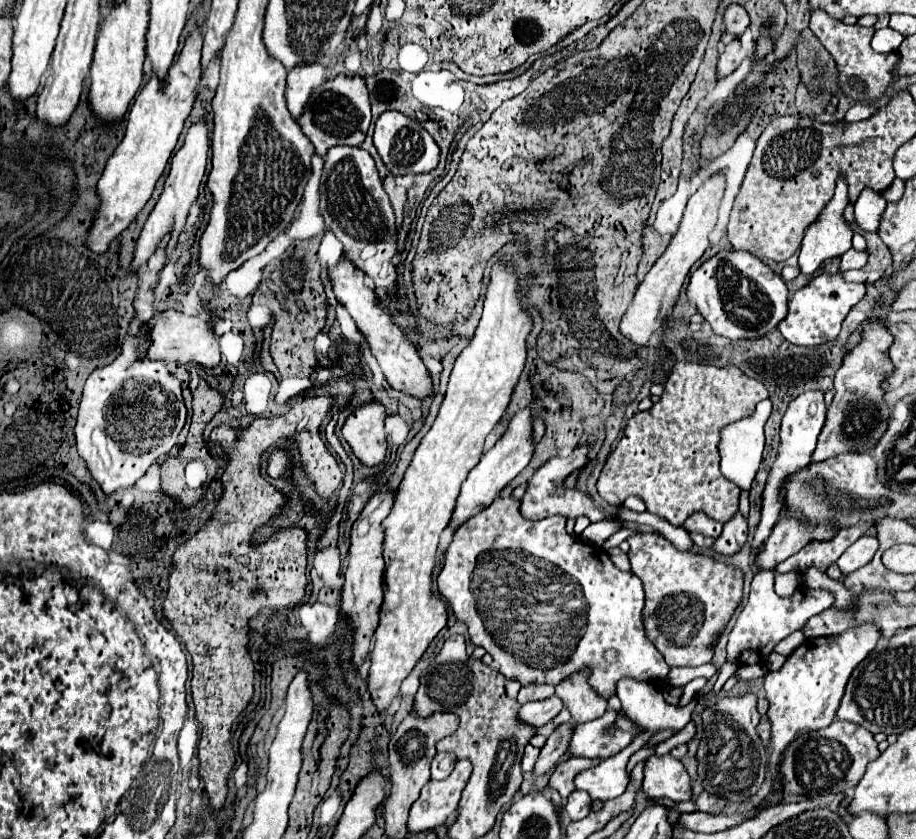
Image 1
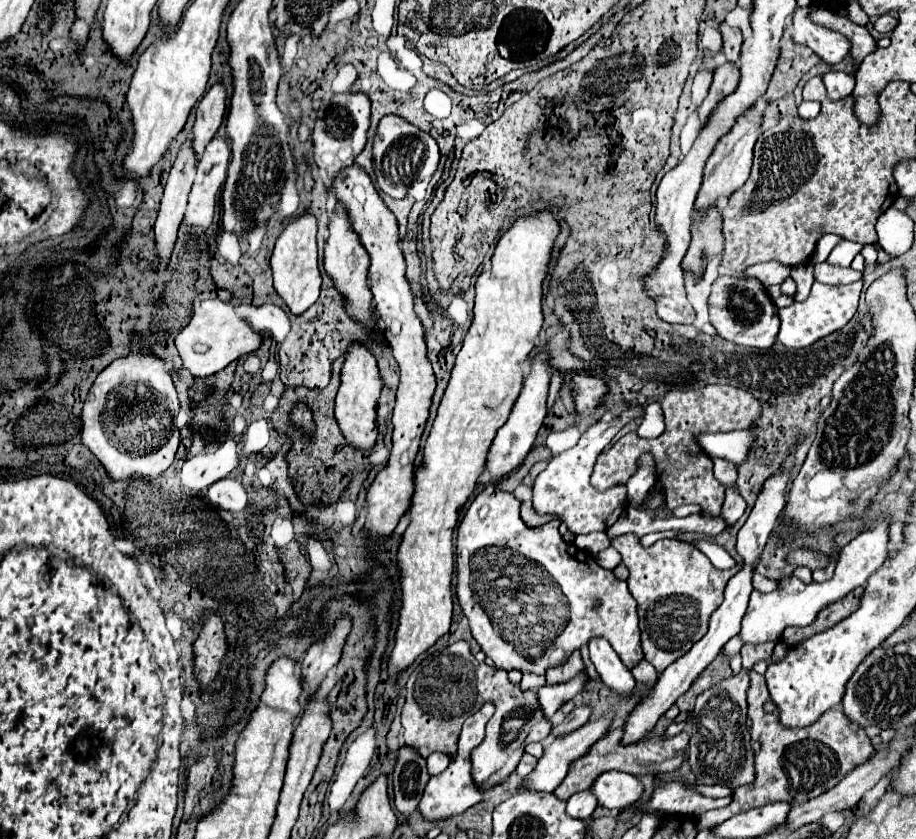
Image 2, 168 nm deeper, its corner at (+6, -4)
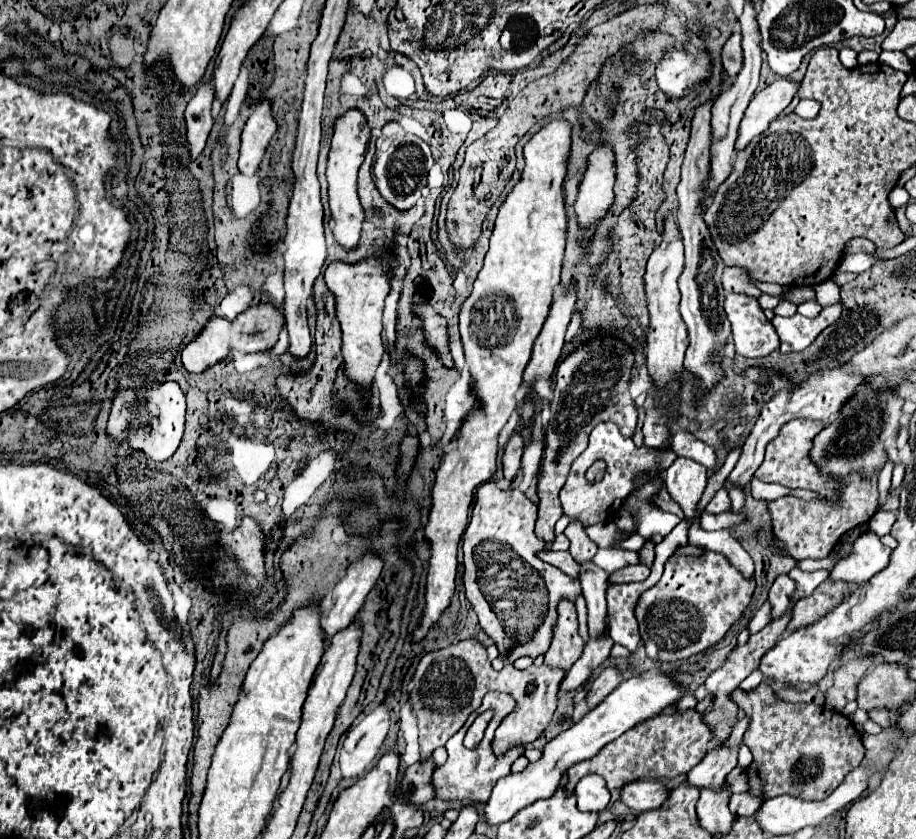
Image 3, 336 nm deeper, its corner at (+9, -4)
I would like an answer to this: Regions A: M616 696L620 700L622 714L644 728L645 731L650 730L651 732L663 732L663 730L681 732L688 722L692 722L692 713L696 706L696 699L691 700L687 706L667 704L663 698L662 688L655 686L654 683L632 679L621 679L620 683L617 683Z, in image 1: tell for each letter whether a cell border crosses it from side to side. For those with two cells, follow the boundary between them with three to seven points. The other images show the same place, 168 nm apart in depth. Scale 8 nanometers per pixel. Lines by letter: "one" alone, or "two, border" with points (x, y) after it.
A: one

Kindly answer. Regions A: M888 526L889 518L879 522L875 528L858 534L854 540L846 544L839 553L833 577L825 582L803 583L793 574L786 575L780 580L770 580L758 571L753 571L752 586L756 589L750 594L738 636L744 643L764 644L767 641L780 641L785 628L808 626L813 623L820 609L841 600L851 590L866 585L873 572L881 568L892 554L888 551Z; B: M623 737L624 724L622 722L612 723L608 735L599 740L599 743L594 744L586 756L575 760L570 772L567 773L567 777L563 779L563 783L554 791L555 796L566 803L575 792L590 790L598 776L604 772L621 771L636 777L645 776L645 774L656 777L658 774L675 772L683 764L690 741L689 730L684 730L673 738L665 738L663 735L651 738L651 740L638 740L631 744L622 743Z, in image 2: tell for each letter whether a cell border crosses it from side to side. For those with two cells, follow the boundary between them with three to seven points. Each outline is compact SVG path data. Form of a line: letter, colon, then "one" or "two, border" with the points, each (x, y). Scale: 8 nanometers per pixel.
A: two, border (778, 580), (777, 585), (768, 592), (756, 589)
B: one

